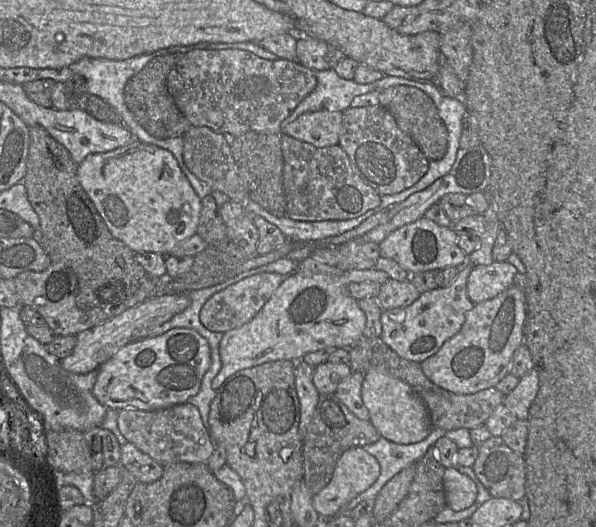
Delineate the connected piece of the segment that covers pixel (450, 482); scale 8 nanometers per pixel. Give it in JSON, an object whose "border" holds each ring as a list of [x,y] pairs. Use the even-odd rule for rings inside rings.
{"border":[[[455,467],[445,468],[443,484],[447,506],[453,511],[464,510],[476,502],[474,481]]]}

